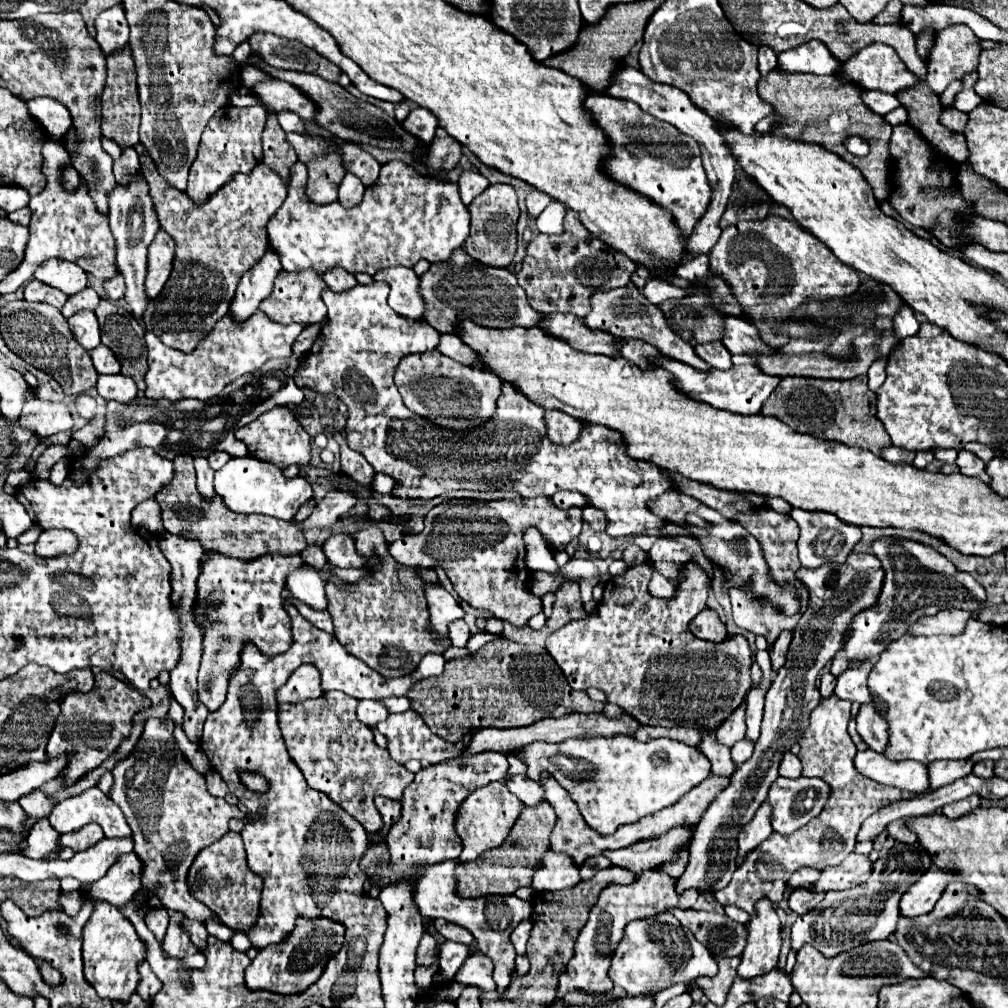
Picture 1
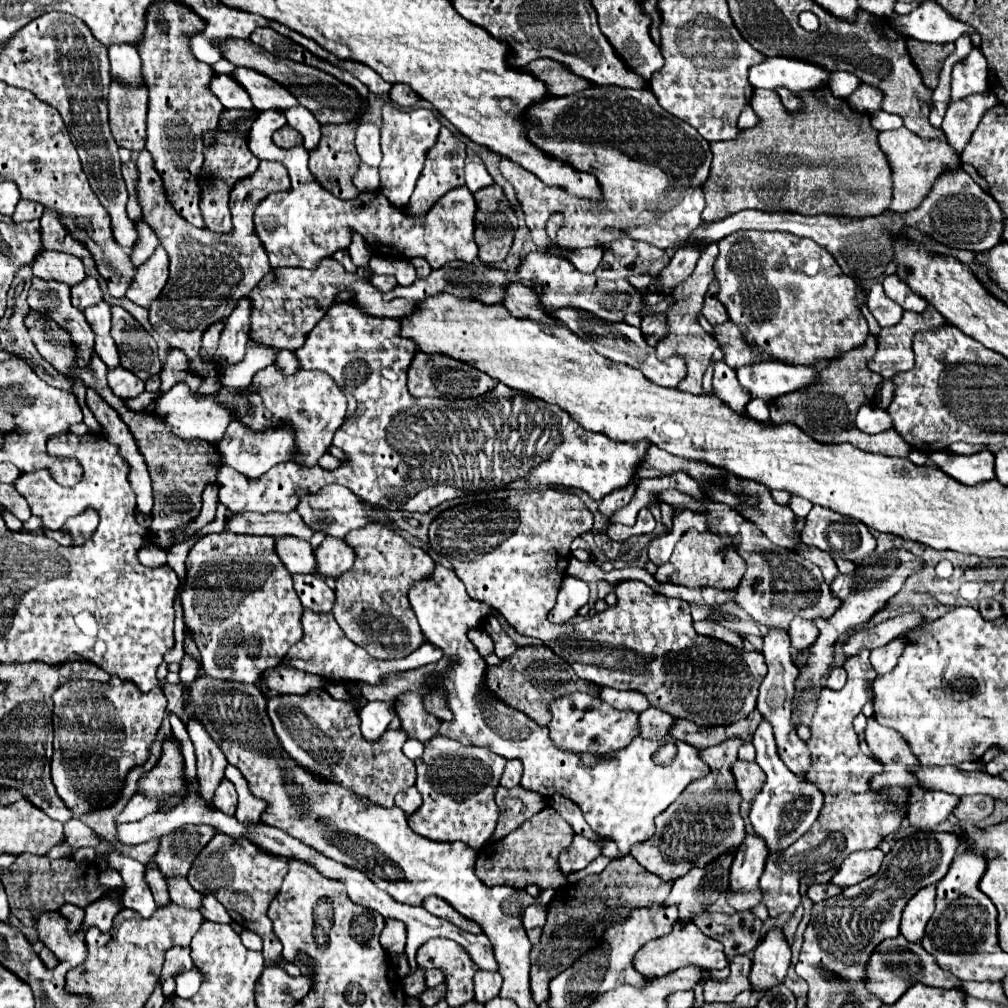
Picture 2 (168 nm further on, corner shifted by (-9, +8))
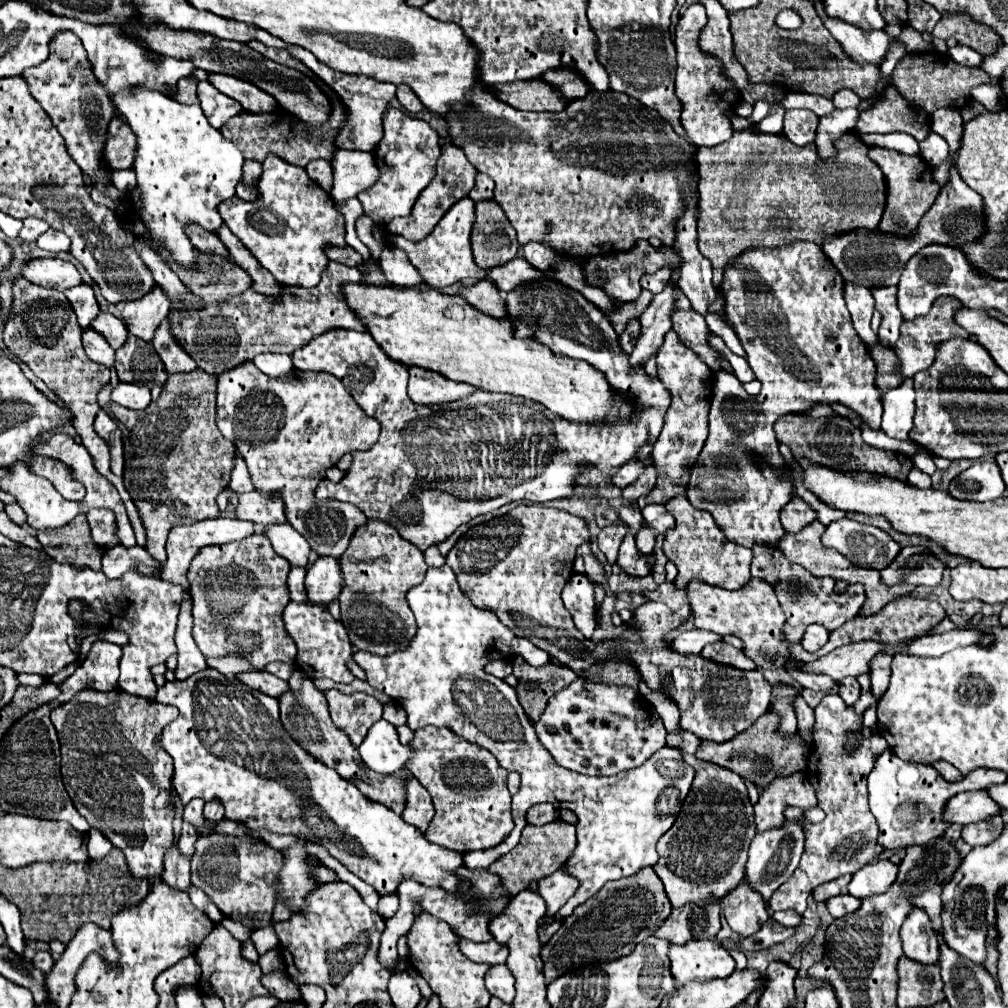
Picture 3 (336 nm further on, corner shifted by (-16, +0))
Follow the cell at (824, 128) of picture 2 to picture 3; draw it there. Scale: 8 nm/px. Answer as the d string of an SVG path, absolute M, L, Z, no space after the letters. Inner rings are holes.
M752 128L734 132L732 140L718 144L716 148L698 148L700 170L700 216L698 216L698 248L714 268L714 286L720 288L724 268L734 262L736 256L748 248L778 248L790 242L814 242L822 248L824 236L836 236L852 232L852 228L876 228L882 218L884 176L882 170L868 158L868 146L854 134L846 132L836 140L838 156L822 162L816 154L816 146L796 146L782 134L756 134Z

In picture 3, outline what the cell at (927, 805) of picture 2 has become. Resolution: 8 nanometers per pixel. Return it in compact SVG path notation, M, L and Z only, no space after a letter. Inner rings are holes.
M984 790L960 792L944 808L944 820L954 824L972 824L1002 814L1002 808Z

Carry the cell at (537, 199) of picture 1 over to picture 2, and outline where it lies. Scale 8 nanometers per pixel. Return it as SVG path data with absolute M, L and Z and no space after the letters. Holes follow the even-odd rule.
M595 86L573 96L545 100L545 104L529 108L527 116L533 122L529 130L531 142L551 156L569 160L577 170L593 172L605 194L601 202L583 200L547 186L519 164L503 160L501 172L515 186L525 222L539 248L549 246L545 224L553 212L561 212L565 218L557 244L569 250L605 246L617 238L617 232L627 232L631 238L659 248L679 248L701 226L703 186L711 164L709 142L693 126L669 116L657 104L653 92Z

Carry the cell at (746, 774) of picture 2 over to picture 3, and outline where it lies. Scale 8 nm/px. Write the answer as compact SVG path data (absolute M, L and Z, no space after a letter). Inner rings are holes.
M804 774L778 778L768 786L768 790L760 794L758 804L754 806L756 832L766 832L784 826L786 820L782 812L786 806L802 806L802 808L816 806L814 788L804 778Z

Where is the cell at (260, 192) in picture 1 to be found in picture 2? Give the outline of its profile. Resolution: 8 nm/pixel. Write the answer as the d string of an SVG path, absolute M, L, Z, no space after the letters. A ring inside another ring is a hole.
M143 148L137 160L139 168L139 200L143 206L143 220L155 230L159 242L169 254L169 282L157 300L153 300L149 314L153 320L153 328L163 334L169 346L183 350L189 358L197 358L197 346L201 348L203 334L217 320L225 320L239 298L247 296L261 278L271 270L265 246L261 244L257 232L253 232L253 212L265 196L271 192L289 190L289 174L281 162L261 160L257 172L239 180L231 192L231 232L217 236L217 232L209 232L207 228L193 228L169 200L165 200L165 188L161 184L161 176L153 168L153 156Z

